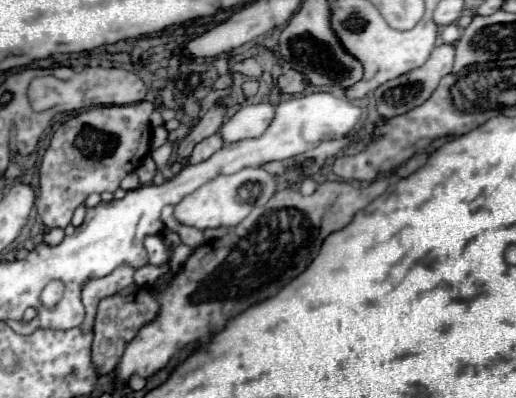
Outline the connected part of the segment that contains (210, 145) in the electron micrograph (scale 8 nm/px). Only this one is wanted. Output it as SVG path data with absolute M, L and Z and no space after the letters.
M218 133L212 135L212 137L206 137L204 141L200 141L200 143L194 147L192 155L186 159L186 165L196 165L196 163L200 163L200 161L206 161L208 157L212 157L214 151L222 149L224 145L226 145L226 143L224 143L224 139L222 139Z

